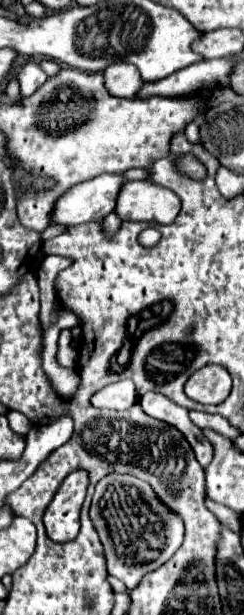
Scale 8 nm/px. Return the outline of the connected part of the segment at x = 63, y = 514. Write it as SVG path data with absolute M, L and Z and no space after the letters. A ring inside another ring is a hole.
M78 469L72 471L58 487L52 503L44 513L44 527L52 541L66 543L78 535L80 529L80 507L86 497L88 473Z

